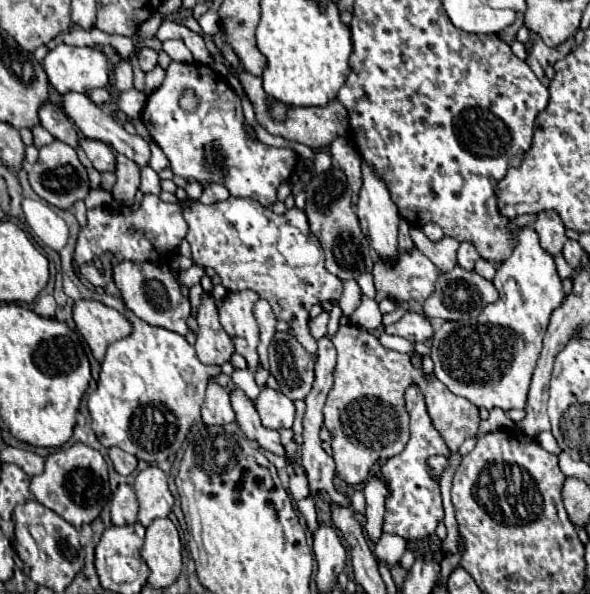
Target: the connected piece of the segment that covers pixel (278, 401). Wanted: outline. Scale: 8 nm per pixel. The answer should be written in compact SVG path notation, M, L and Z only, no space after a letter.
M264 385L254 405L256 405L256 411L264 427L268 429L290 429L292 427L296 409L294 409L294 403L280 391L274 391L268 385Z

